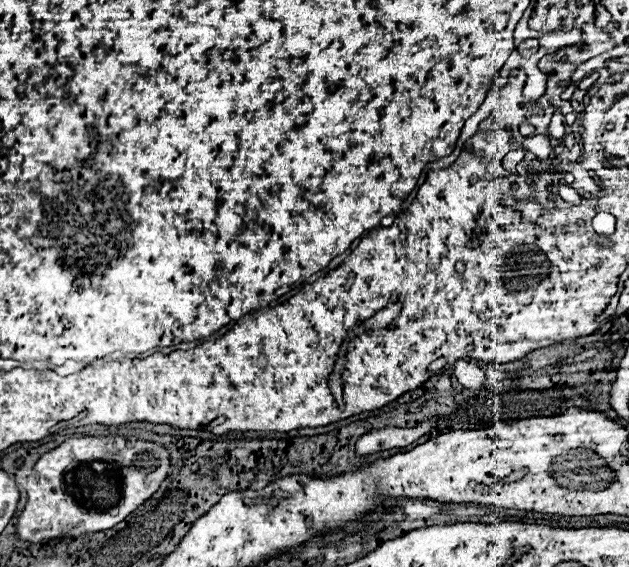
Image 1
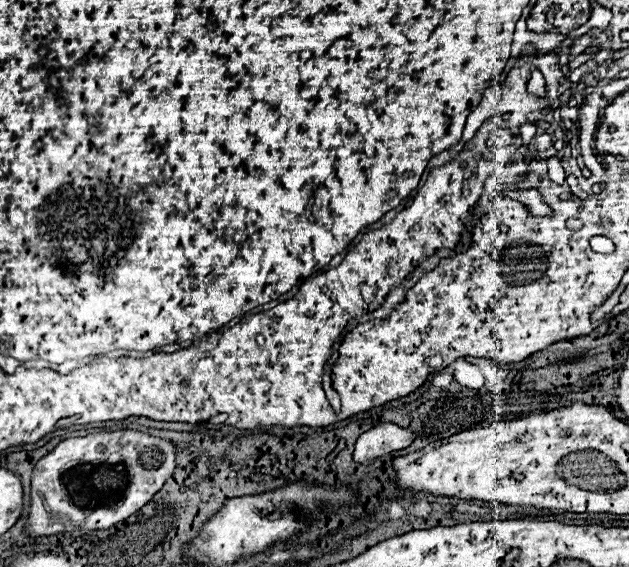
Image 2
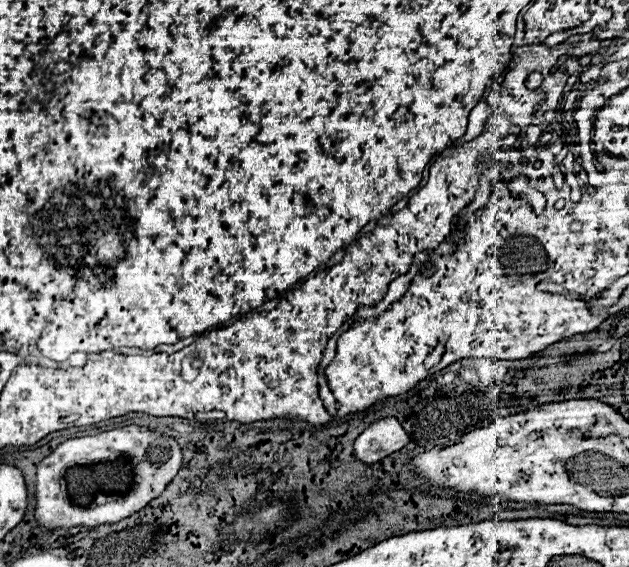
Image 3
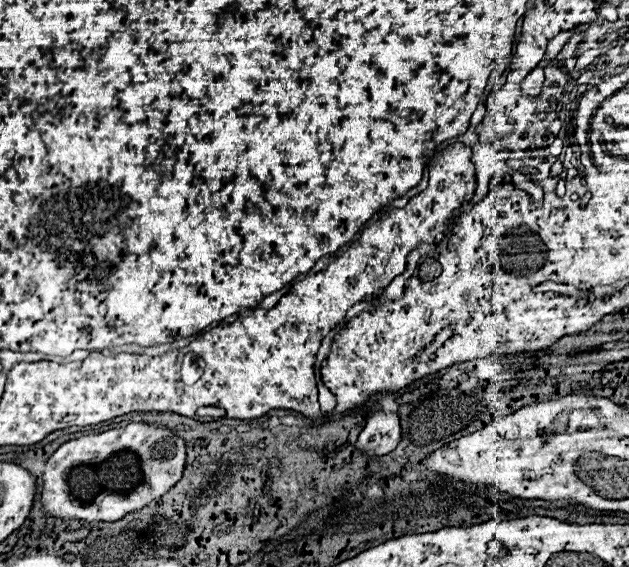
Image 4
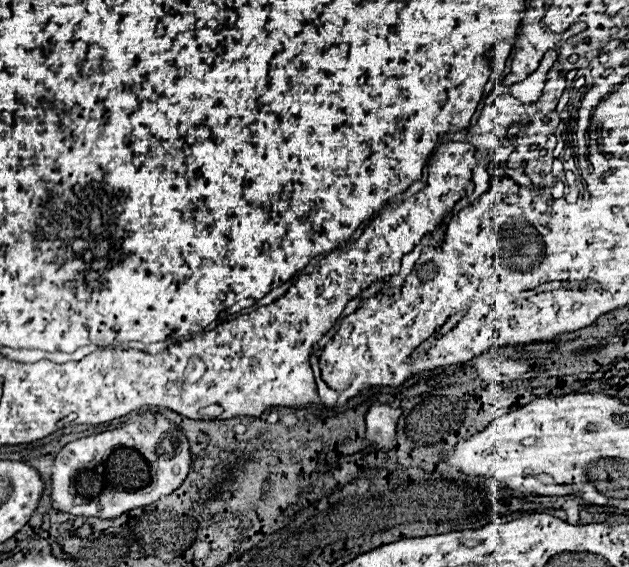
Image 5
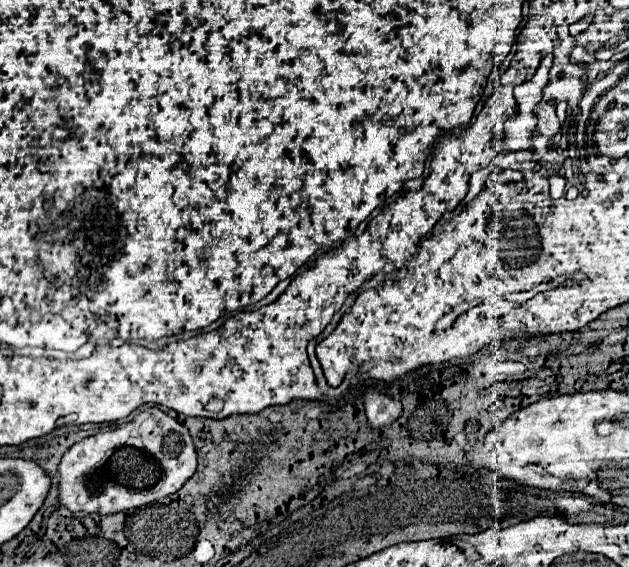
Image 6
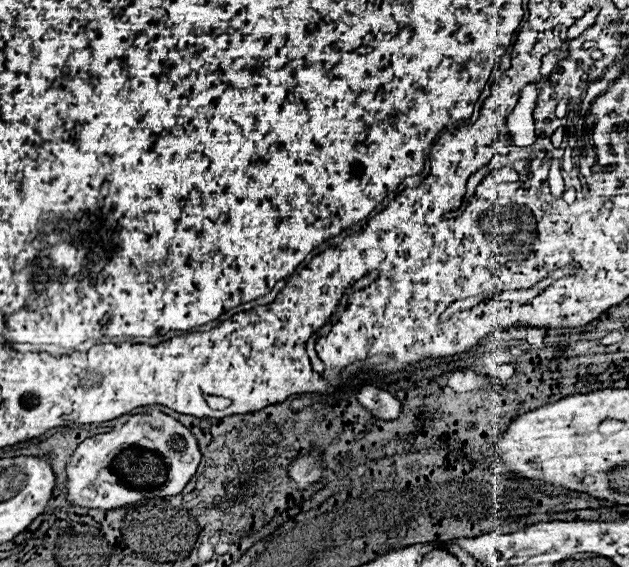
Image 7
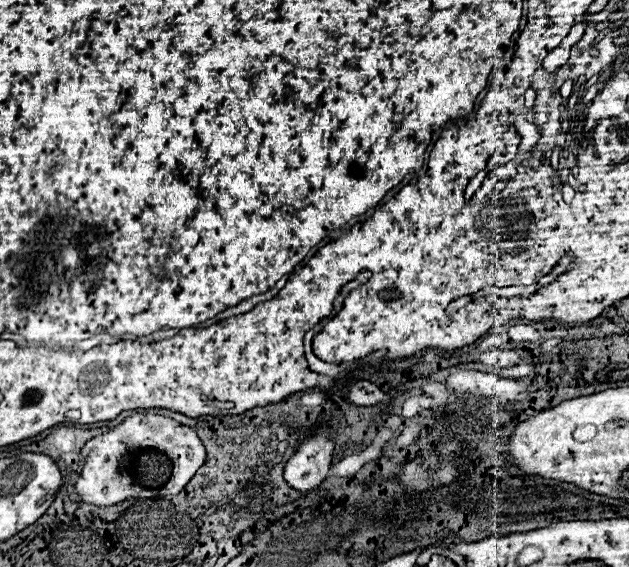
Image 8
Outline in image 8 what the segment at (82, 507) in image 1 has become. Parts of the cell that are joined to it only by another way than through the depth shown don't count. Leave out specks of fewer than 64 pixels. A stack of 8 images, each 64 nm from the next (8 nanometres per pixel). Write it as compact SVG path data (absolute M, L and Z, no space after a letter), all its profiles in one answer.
M134 414L114 430L94 436L84 444L80 450L80 472L74 490L80 496L80 502L94 506L116 506L128 498L162 498L184 490L184 486L202 466L204 458L206 450L192 428L160 414Z

